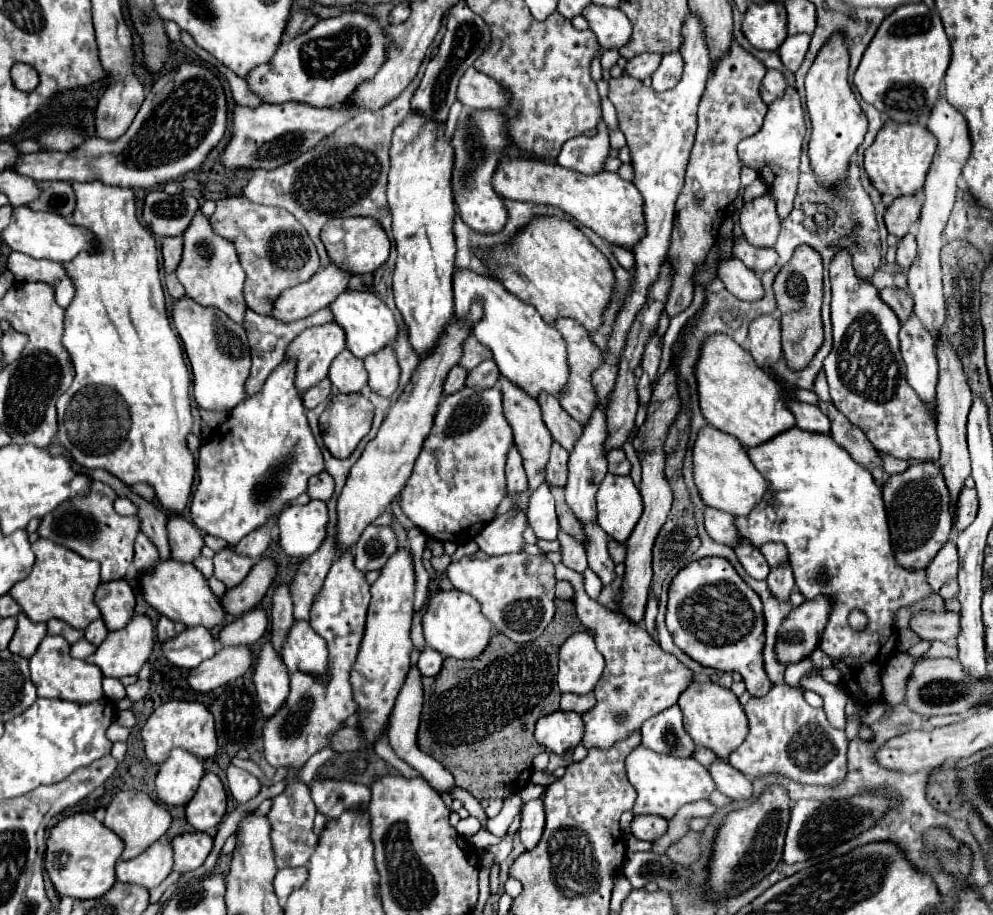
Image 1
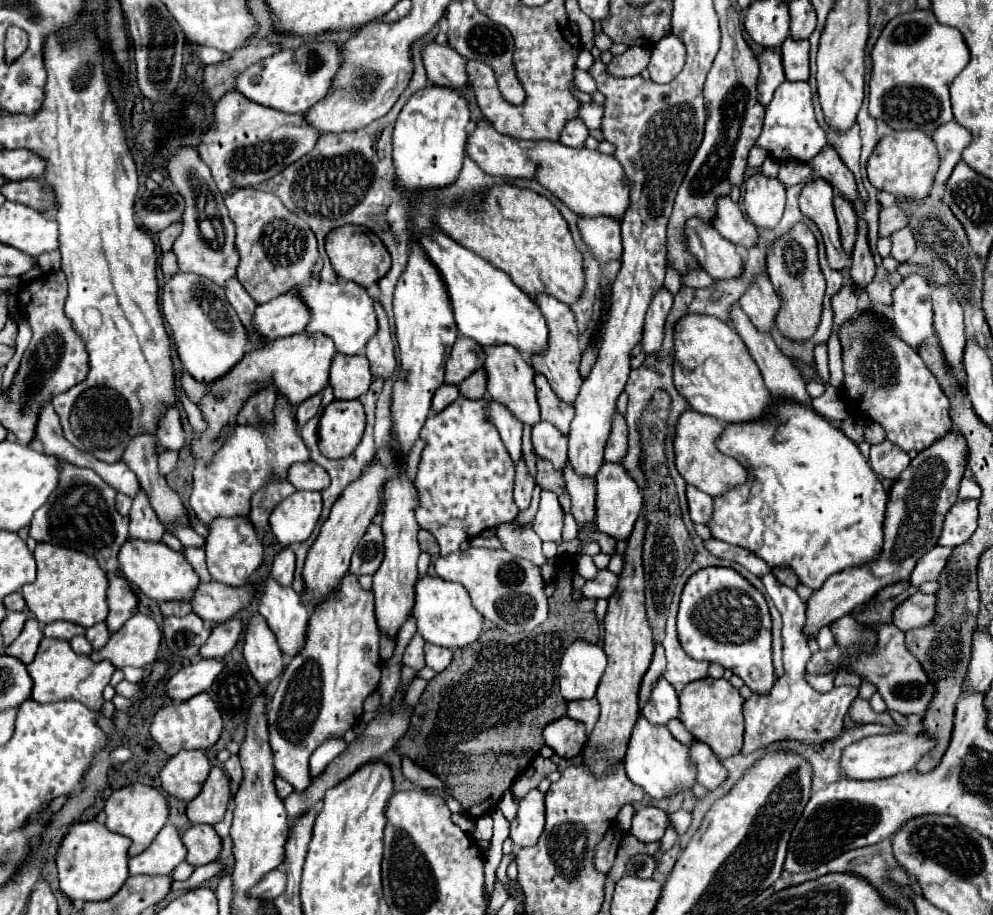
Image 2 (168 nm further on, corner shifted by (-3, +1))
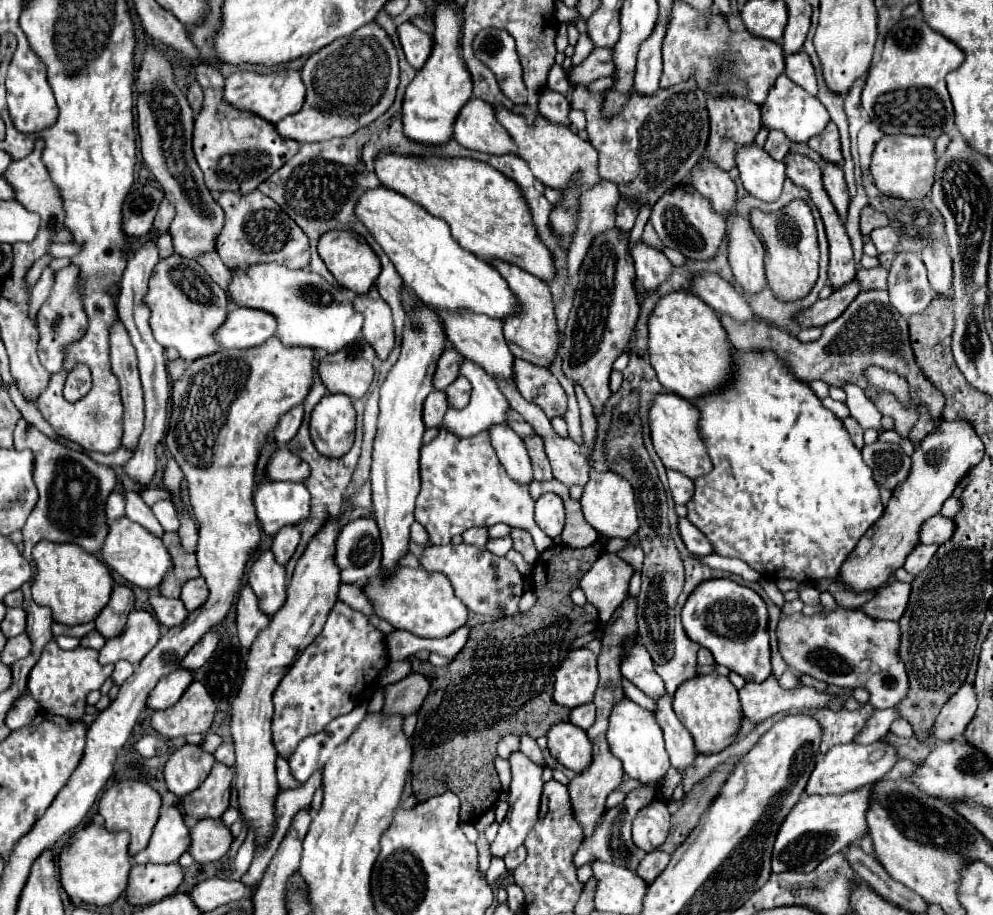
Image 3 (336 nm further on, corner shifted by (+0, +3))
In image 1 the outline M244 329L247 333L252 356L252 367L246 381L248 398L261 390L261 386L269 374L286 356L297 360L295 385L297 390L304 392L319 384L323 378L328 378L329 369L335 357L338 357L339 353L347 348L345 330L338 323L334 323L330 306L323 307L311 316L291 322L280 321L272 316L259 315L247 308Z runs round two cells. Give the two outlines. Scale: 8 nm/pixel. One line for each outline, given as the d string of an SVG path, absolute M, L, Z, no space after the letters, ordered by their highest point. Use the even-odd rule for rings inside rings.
M330 306L323 307L320 311L311 314L311 316L296 319L291 322L280 321L272 316L259 315L255 313L255 311L252 311L252 309L247 308L246 317L244 319L244 329L247 333L252 356L252 367L246 381L248 398L251 398L251 396L254 396L255 393L261 390L261 386L265 383L267 377L269 377L269 374L286 358L286 351L290 343L292 343L303 330L308 327L321 326L329 322L334 322L334 316Z
M329 322L303 330L286 351L286 356L297 360L297 390L307 391L328 378L331 364L345 348L345 330L338 323Z

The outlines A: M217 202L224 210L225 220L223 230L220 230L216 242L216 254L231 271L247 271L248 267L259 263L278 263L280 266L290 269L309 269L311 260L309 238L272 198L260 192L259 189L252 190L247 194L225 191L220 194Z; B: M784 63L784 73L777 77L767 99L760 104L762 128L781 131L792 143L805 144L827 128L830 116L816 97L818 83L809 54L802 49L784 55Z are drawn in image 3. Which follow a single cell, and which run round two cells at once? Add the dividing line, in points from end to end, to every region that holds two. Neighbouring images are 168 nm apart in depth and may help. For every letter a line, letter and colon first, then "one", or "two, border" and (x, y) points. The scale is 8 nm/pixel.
A: one
B: two, border (784, 74), (809, 93), (815, 95)

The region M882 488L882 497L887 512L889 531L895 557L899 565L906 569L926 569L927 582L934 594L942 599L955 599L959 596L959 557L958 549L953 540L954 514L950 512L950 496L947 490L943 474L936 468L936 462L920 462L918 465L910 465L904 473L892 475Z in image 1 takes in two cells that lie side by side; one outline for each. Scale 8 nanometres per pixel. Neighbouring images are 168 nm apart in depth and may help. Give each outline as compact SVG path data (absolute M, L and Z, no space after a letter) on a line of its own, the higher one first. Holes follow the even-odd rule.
M920 462L910 465L904 473L892 475L882 488L882 497L887 512L889 531L895 557L906 569L926 569L943 545L954 535L954 514L950 512L950 496L943 474L936 468L936 462Z
M951 538L939 550L926 568L927 582L934 594L942 599L955 599L959 596L959 557L956 544Z

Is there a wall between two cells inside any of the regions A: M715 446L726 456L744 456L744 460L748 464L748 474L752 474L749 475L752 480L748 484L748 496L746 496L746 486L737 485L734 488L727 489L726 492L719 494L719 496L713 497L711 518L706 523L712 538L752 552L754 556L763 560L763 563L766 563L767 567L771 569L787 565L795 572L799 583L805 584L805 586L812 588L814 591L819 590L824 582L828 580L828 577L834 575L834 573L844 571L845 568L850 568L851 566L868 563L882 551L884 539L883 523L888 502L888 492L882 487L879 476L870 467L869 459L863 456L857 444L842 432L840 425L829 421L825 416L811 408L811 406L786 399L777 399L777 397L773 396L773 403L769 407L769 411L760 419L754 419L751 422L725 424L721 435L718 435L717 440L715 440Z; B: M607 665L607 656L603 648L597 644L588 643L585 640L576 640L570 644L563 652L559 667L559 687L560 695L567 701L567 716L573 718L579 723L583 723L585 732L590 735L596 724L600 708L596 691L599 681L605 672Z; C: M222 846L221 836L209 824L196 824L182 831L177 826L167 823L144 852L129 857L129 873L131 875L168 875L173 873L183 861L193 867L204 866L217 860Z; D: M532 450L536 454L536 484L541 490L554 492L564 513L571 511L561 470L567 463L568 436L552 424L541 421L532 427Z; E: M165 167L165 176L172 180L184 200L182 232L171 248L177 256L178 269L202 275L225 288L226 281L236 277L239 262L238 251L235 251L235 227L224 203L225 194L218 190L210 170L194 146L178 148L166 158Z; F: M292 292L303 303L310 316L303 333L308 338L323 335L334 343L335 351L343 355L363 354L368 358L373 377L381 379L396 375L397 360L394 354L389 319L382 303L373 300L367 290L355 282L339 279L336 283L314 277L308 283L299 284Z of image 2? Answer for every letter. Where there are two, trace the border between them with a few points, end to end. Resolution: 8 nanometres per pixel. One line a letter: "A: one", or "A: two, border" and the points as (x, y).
A: one
B: two, border (595, 697), (581, 699), (567, 702)
C: two, border (182, 831), (181, 839), (186, 850), (185, 860)
D: two, border (536, 457), (538, 455), (544, 457), (560, 471)
E: one
F: two, border (373, 300), (377, 325), (376, 331), (365, 342), (365, 354)

